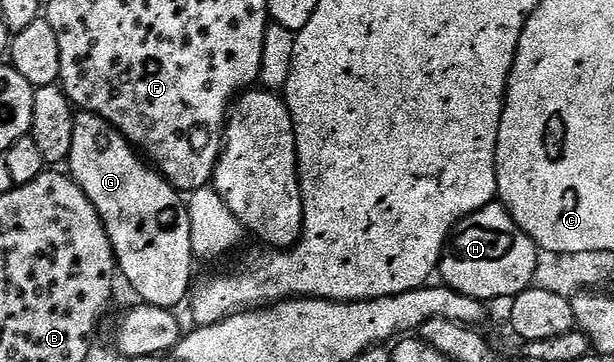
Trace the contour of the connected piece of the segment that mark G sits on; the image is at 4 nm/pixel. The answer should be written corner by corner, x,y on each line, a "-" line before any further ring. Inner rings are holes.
78,110
74,114
73,121
75,123
75,133
71,137
71,153
67,160
68,174
81,186
87,193
87,197
91,201
91,205
95,205
95,209
99,213
99,217
105,226
107,237
113,246
113,256
117,259
117,270
120,278
125,278
129,282
129,287
138,296
136,297
142,303
149,303
152,307
168,307
177,309
181,302
188,300
191,295
191,288
194,286
193,279
193,263
195,264
195,256
191,249
191,217
186,200
183,198
182,192
176,191
168,181
161,176
160,171
154,169
138,152
132,147
127,140
113,128
103,117
99,117
90,111

